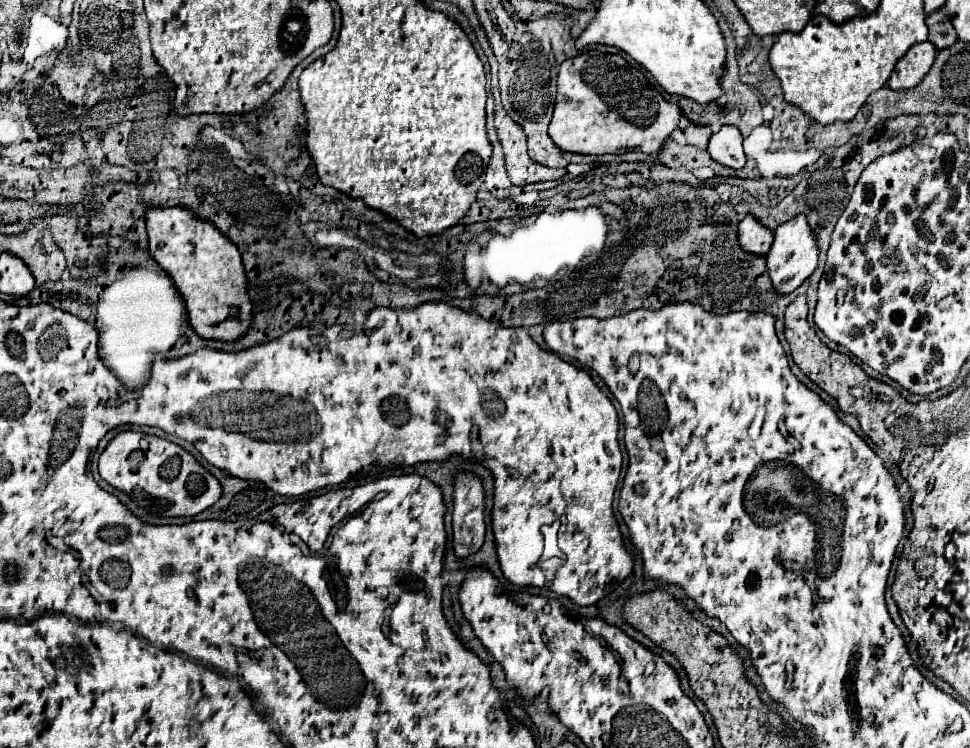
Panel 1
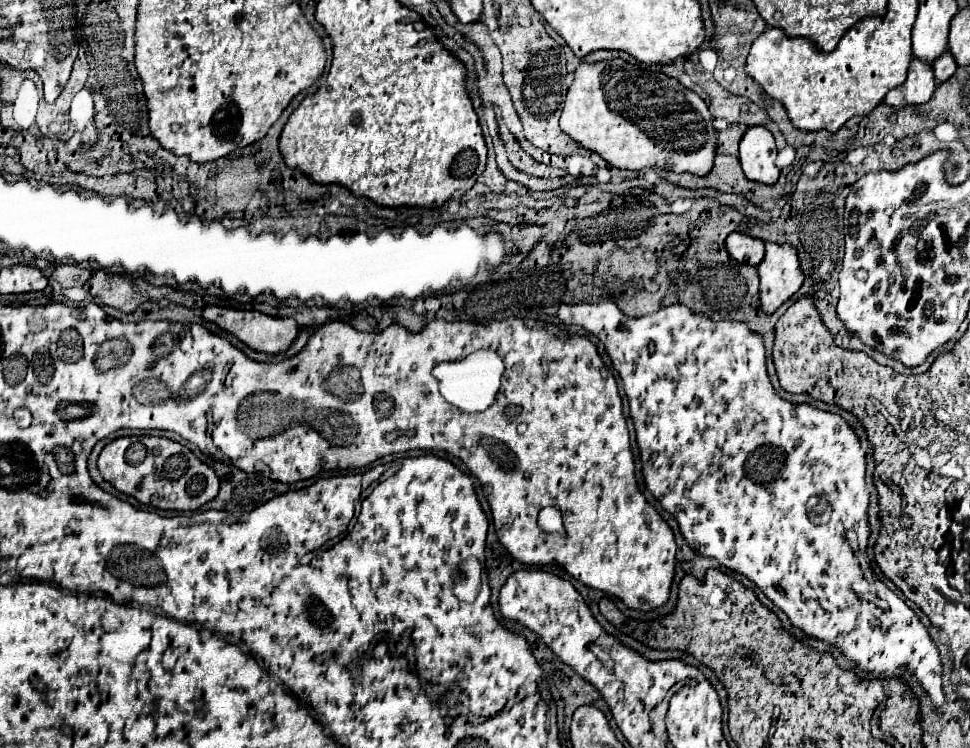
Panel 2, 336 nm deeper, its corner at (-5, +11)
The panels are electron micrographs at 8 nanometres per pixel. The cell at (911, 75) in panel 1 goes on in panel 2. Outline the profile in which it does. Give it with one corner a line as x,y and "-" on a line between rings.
913,60
907,82
887,92
885,102
895,108
925,104
933,96
933,92
935,92
935,78
931,76
931,64
919,64
919,60

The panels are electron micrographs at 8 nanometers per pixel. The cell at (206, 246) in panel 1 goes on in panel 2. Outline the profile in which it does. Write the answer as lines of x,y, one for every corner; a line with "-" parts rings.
203,308
203,318
207,322
217,324
225,332
237,336
243,344
253,348
255,352
265,354
281,354
285,352
299,334
299,324
295,318
273,318
255,310
233,310
233,308

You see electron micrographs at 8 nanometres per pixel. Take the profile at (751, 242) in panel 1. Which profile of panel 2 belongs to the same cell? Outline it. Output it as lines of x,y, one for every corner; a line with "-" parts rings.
741,232
729,234
725,240
725,248
733,260
741,264
749,264
749,266
757,266
765,254
765,244
761,240

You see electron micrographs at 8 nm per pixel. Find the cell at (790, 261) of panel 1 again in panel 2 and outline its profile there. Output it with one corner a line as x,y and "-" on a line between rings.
765,244
765,258
757,266
761,280
761,308
773,314
803,284
803,272
795,248
789,244

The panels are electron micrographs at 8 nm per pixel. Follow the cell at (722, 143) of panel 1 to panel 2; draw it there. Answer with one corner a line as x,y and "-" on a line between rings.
763,126
749,128
739,144
739,160
745,176
753,182
775,184
779,178
775,158
777,158
777,146
773,134

